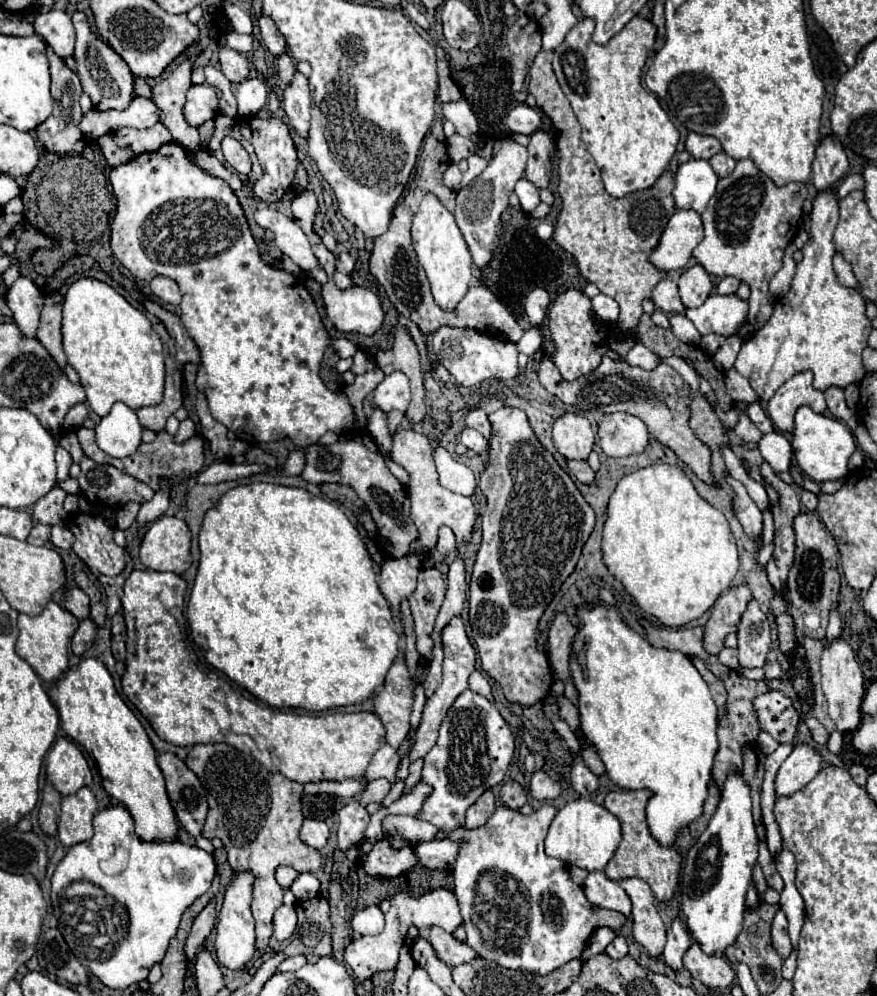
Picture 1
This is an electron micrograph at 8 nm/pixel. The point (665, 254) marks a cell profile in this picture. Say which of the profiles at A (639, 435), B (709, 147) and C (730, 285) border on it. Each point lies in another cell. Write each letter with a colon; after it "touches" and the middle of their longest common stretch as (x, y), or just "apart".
A: apart
B: apart
C: apart

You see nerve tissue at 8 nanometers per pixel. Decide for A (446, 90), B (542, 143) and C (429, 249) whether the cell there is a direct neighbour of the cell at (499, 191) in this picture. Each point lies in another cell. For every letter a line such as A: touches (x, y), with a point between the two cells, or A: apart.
A: apart
B: touches (526, 162)
C: touches (464, 240)

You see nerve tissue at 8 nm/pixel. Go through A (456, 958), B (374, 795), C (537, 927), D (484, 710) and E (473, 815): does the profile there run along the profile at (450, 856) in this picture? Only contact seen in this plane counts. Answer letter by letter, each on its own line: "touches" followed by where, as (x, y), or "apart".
A: apart
B: apart
C: touches (458, 850)
D: touches (441, 839)
E: apart

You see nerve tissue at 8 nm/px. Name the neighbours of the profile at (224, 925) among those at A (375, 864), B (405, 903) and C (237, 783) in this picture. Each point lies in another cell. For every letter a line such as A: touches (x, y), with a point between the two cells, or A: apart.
A: apart
B: apart
C: touches (250, 904)

